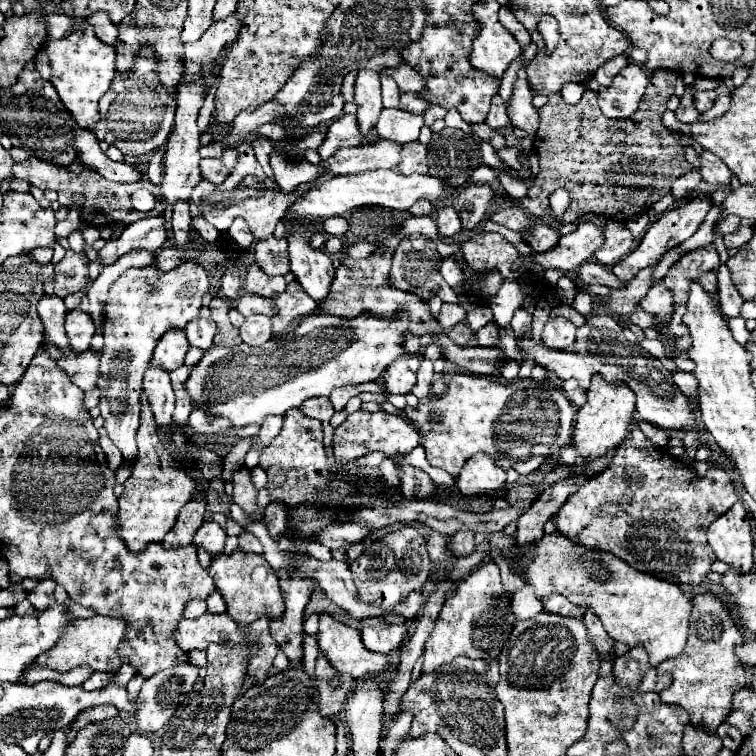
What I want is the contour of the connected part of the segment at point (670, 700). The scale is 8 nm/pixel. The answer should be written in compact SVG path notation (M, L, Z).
M710 592L696 594L684 652L678 658L666 660L656 668L658 672L668 672L674 678L670 688L660 692L660 700L666 704L682 706L690 714L692 726L700 726L710 734L716 732L716 728L726 720L732 710L734 692L746 686L744 666L734 652L734 648L742 642L742 634L732 620L730 608Z

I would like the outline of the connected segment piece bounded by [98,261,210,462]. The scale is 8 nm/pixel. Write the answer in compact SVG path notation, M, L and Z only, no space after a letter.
M188 261L168 274L156 274L154 268L146 266L142 270L128 270L124 272L110 288L106 308L104 308L104 348L102 348L102 360L100 360L100 372L102 378L98 382L100 390L100 416L104 418L104 428L108 432L108 438L120 448L126 462L132 462L138 454L136 446L136 430L138 430L138 418L140 418L140 390L142 390L142 374L148 368L152 360L152 350L156 348L156 342L162 338L162 334L168 328L184 328L190 320L194 320L202 308L202 296L208 292L208 274L196 261Z

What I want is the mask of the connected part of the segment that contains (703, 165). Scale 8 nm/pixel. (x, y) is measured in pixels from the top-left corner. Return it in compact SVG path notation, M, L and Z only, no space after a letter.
M704 150L700 154L700 174L704 182L714 186L726 186L732 176L728 166L720 158L716 158L716 154L712 154L710 150Z

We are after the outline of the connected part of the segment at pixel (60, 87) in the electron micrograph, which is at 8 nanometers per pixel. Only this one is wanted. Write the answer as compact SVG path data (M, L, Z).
M88 26L86 30L72 32L60 40L48 42L46 46L50 66L52 66L52 86L56 88L62 104L66 110L70 110L78 122L80 128L92 128L100 120L98 112L98 100L104 96L104 92L110 88L112 78L116 74L116 50L114 46L108 46L100 42Z

